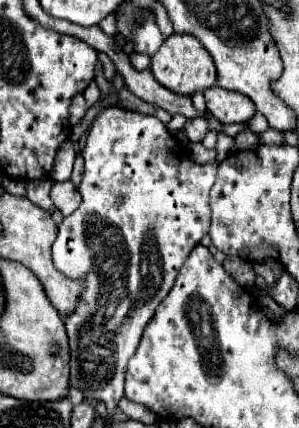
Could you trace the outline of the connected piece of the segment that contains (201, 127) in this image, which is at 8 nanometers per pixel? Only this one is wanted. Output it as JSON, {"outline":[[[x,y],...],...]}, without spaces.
{"outline":[[[198,115],[194,119],[188,119],[184,125],[184,131],[188,135],[190,141],[202,141],[204,135],[210,131],[210,123],[208,123],[208,115]]]}

